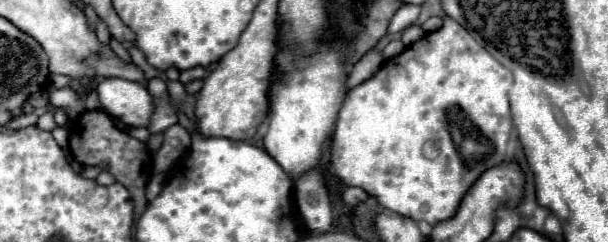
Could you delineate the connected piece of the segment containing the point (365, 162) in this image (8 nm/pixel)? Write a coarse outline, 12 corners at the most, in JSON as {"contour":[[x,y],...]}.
{"contour":[[445,17],[339,111],[331,169],[413,221],[505,163],[513,75]]}

